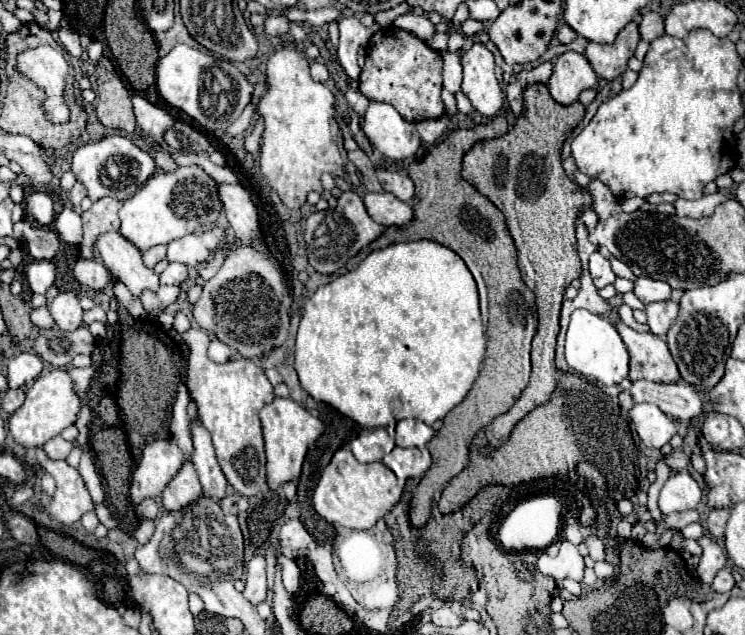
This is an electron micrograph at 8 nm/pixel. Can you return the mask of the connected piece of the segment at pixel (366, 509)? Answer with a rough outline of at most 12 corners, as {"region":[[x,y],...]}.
{"region":[[349,442],[313,492],[329,524],[369,530],[403,490],[385,464],[357,462]]}

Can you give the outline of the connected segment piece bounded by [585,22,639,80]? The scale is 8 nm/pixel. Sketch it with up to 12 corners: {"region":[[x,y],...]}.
{"region":[[629,22],[611,44],[589,42],[585,56],[599,78],[627,70],[639,42]]}

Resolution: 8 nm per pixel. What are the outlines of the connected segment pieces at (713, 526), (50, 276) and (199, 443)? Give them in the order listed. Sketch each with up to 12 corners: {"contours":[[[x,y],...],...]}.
{"contours":[[[711,510],[707,530],[711,538],[725,536],[729,510]],[[31,262],[23,268],[29,288],[45,294],[55,282],[55,264]],[[191,422],[191,462],[203,492],[223,500],[227,480],[211,434]]]}

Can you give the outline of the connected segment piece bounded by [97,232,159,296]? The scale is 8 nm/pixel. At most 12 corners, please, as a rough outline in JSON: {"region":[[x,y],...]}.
{"region":[[119,232],[101,236],[107,270],[135,296],[157,292],[159,276]]}

